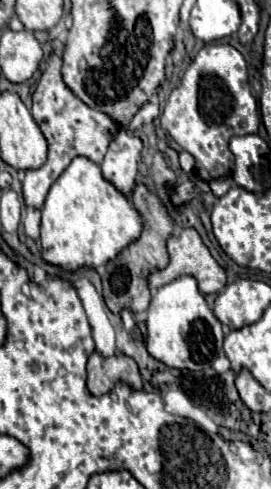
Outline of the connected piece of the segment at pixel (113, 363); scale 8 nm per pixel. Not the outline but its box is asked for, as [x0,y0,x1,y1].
[86,352,142,396]

